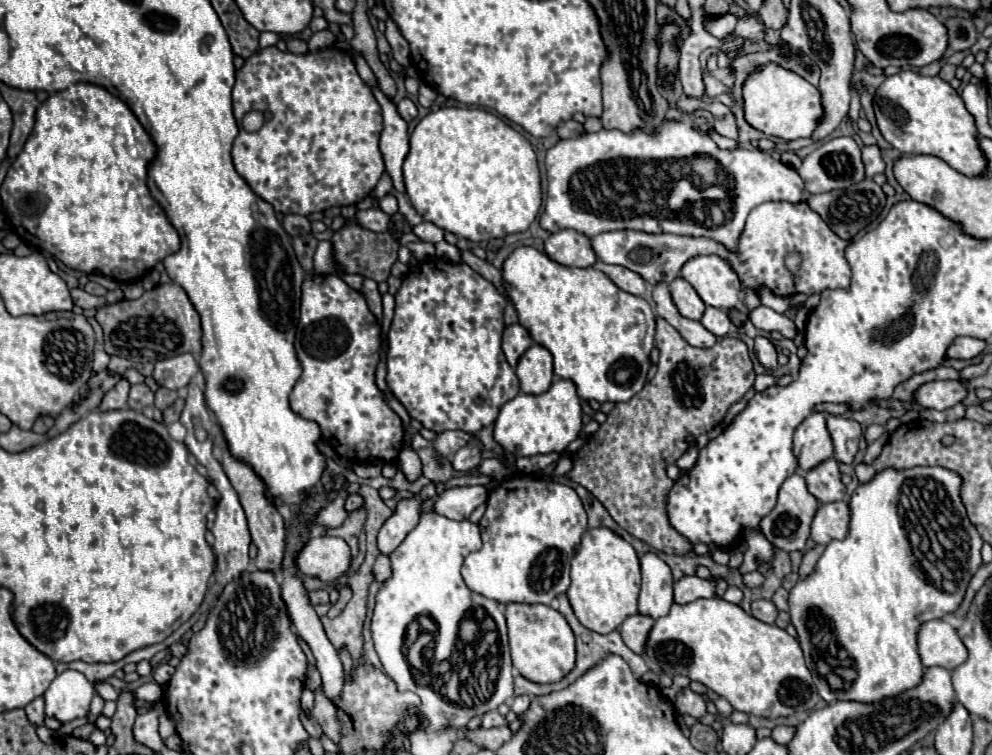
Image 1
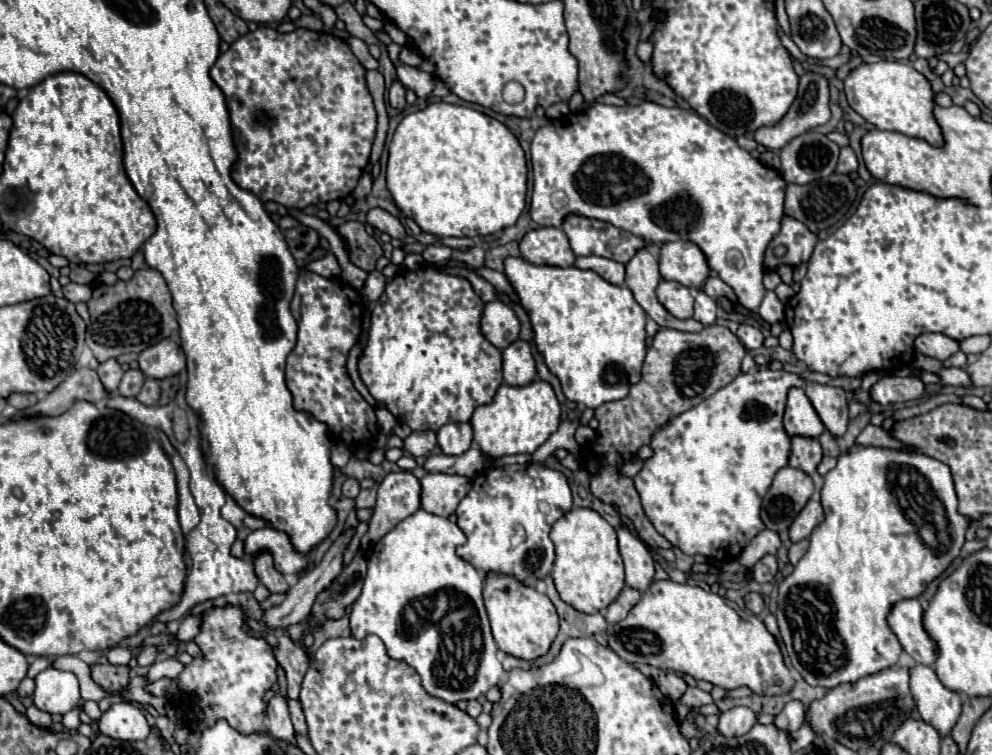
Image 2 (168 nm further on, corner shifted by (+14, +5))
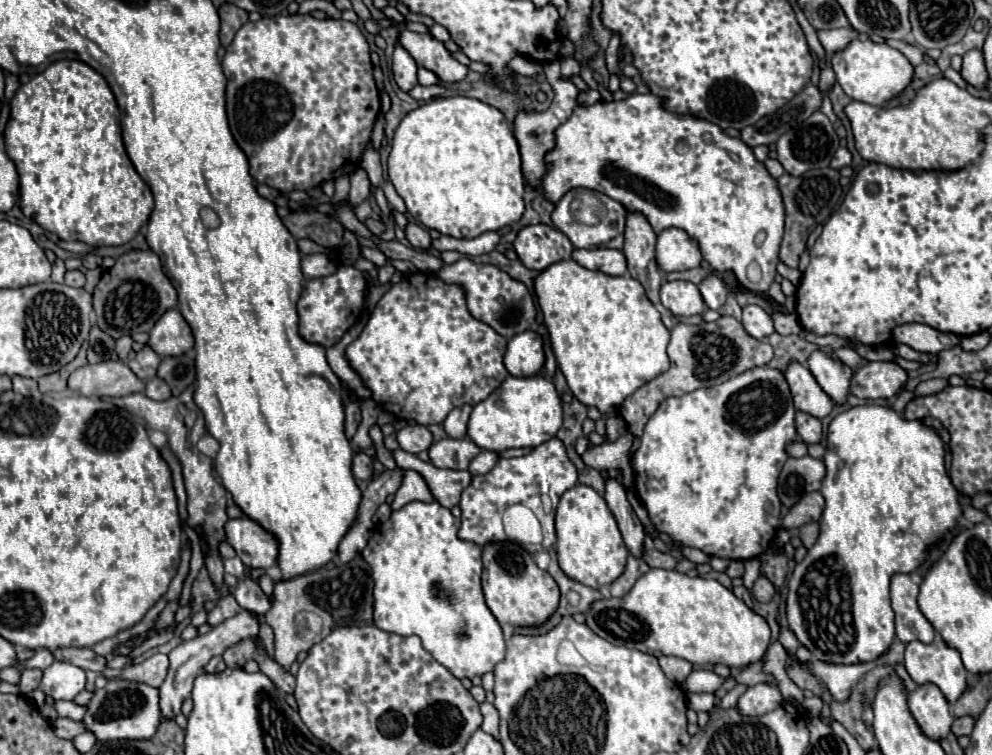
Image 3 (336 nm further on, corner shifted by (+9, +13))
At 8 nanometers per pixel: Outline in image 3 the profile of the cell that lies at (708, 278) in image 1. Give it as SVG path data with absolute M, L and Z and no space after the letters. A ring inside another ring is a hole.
M668 227L658 233L656 239L656 263L664 273L686 271L698 267L702 261L698 243L686 235L686 231Z

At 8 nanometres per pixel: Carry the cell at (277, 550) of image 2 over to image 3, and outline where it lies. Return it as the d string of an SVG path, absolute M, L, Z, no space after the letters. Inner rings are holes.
M248 517L228 519L224 533L226 541L234 547L236 555L248 569L266 569L265 573L274 581L280 579L280 569L276 566L278 543L256 521Z

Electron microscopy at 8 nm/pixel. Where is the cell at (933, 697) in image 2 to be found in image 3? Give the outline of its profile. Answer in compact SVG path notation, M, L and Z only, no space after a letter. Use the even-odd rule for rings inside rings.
M936 637L928 645L920 641L906 643L904 665L918 685L938 685L950 703L954 703L966 689L966 669L960 653L944 639Z

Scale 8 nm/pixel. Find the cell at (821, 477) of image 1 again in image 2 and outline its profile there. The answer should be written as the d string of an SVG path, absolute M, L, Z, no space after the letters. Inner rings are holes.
M791 437L791 455L789 455L791 467L801 469L807 475L815 475L821 459L823 459L823 449L817 439Z

